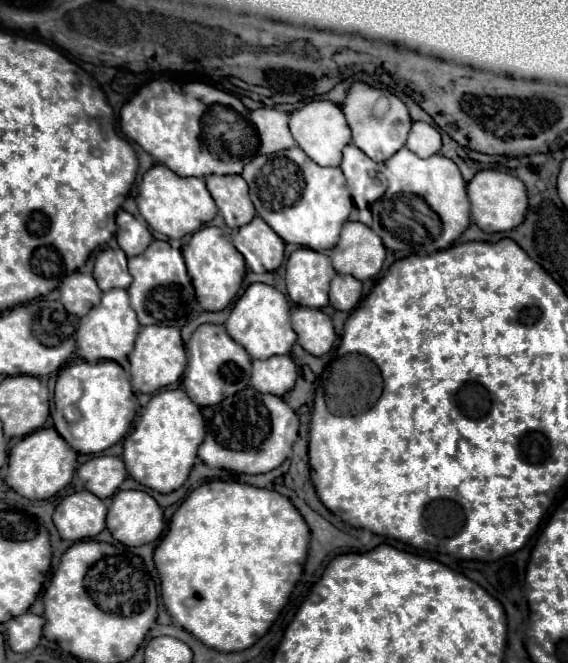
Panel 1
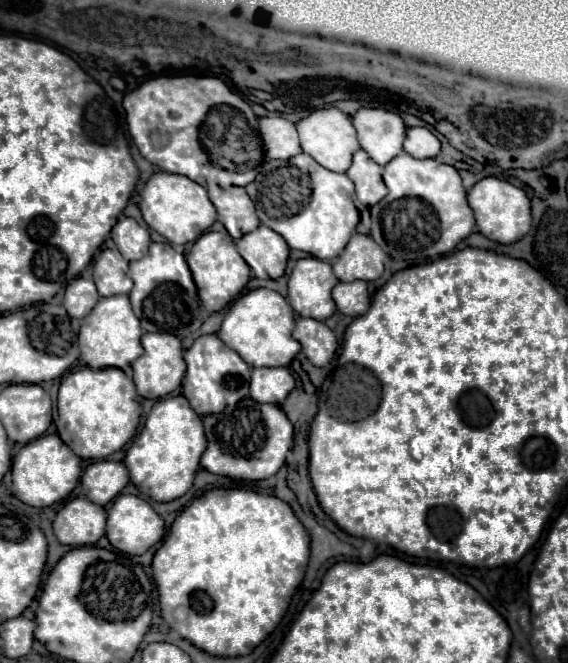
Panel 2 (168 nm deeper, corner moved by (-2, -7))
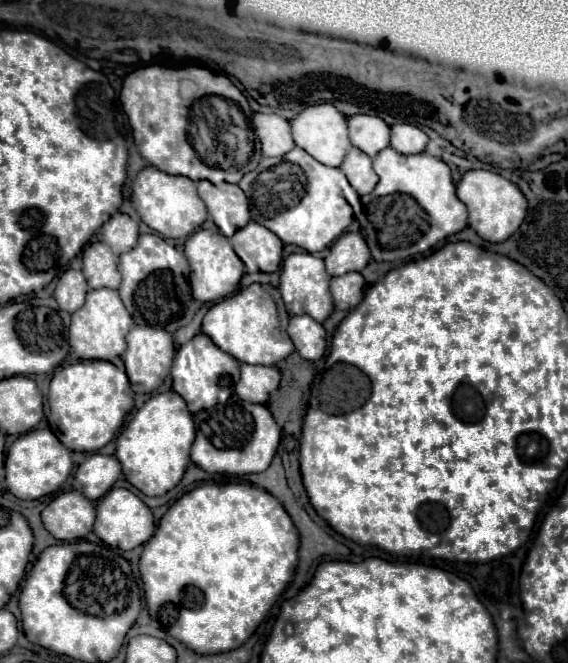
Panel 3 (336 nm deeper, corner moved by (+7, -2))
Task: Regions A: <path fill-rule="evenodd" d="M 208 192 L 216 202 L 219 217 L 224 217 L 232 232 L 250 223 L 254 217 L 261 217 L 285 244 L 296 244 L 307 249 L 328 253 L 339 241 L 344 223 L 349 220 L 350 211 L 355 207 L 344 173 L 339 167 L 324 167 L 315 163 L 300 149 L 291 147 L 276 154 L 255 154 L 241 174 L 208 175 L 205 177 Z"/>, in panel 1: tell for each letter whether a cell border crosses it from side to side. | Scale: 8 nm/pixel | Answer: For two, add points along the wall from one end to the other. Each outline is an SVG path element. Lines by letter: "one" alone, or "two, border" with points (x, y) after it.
A: two, border (241, 174), (248, 187), (248, 196), (257, 215)

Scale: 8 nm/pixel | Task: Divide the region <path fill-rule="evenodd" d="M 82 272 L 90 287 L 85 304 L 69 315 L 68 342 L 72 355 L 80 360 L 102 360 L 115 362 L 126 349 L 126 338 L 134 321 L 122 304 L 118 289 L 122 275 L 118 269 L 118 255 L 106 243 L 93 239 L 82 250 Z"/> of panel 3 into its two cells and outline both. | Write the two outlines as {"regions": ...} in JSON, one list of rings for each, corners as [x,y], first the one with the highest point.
{"regions":[[[[93,239],[82,250],[82,272],[90,289],[118,290],[122,275],[118,269],[118,255],[106,243]]],[[[109,288],[90,289],[85,304],[69,315],[68,342],[72,355],[80,360],[102,360],[115,362],[126,349],[126,338],[134,321],[125,305],[122,304],[118,290]]]]}

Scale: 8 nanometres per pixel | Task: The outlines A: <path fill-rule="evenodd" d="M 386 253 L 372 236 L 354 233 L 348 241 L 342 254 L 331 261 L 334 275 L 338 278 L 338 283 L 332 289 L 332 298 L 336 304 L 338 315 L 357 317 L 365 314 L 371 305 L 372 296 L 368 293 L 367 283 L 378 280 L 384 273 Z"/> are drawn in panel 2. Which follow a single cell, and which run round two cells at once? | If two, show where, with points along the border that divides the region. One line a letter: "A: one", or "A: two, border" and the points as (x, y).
A: two, border (339, 281), (361, 279), (366, 283)

